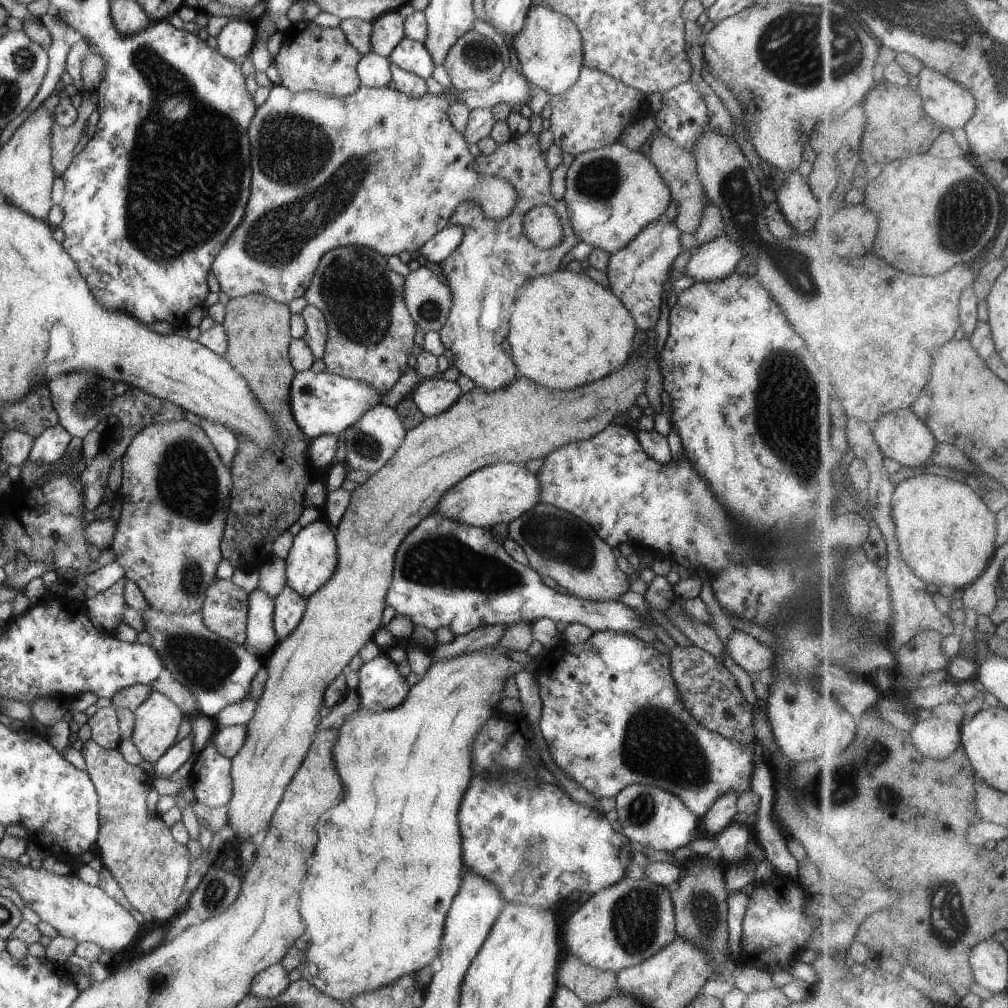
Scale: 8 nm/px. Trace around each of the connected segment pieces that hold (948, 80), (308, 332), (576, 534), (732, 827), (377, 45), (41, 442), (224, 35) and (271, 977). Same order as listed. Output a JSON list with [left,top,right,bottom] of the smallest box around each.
[[917,67,978,132],[299,305,328,360],[508,503,629,601],[716,823,753,865],[372,10,405,57],[29,424,73,468],[215,20,257,60],[249,963,291,999]]

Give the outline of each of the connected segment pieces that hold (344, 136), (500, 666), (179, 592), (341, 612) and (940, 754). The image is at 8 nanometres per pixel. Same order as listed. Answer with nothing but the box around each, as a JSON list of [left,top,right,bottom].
[[211,85,516,306],[296,647,537,1000],[111,418,233,615],[227,332,650,843],[912,717,963,760]]

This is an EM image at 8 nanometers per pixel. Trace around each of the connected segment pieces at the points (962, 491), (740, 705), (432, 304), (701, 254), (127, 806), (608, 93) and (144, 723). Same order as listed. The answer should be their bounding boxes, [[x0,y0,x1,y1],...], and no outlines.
[[894,474,998,588],[670,645,755,745],[403,266,451,331],[684,232,745,281],[81,739,192,922],[549,66,648,156],[132,690,184,765]]

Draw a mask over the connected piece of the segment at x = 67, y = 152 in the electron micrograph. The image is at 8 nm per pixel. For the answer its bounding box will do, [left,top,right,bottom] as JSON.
[51,116,86,177]

